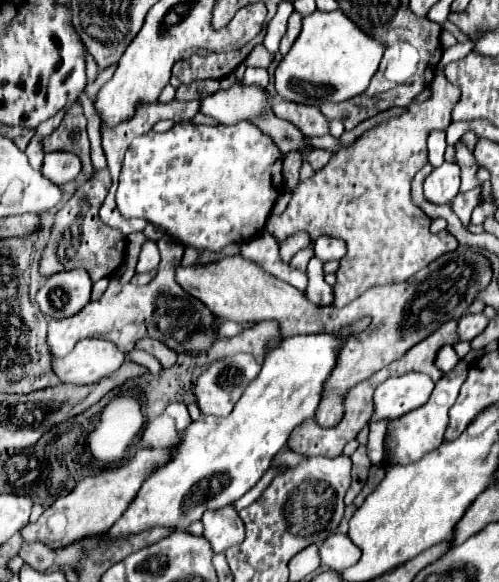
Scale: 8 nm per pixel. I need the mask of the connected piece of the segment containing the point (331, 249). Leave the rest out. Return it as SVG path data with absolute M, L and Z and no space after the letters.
M319 237L315 239L315 257L319 257L323 263L325 261L333 261L333 259L341 259L345 255L345 243L337 237Z

